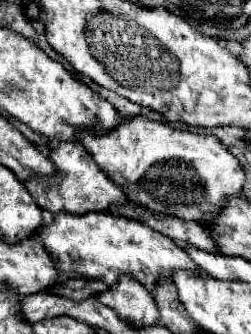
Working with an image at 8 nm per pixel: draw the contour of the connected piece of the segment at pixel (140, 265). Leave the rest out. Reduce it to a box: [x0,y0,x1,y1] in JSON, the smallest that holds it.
[34,212,198,290]

